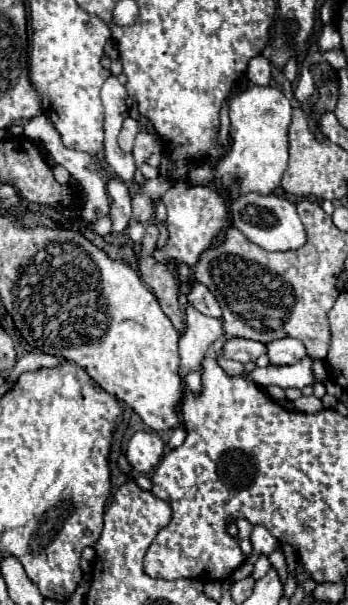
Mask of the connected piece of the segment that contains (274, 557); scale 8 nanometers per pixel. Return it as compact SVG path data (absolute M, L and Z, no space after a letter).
M275 551L269 555L269 561L275 569L279 569L279 577L283 577L283 585L287 583L287 577L289 577L289 571L287 571L287 563L285 563L285 557L281 551Z

